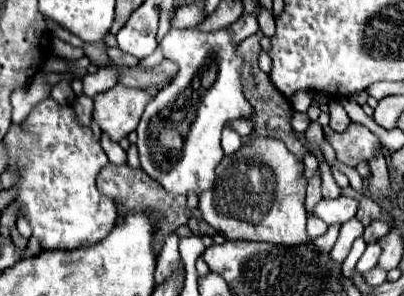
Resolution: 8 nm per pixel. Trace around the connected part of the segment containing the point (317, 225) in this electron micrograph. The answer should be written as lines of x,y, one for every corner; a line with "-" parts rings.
316,216
307,219
307,233
313,240
314,238
324,235
328,230
328,225

